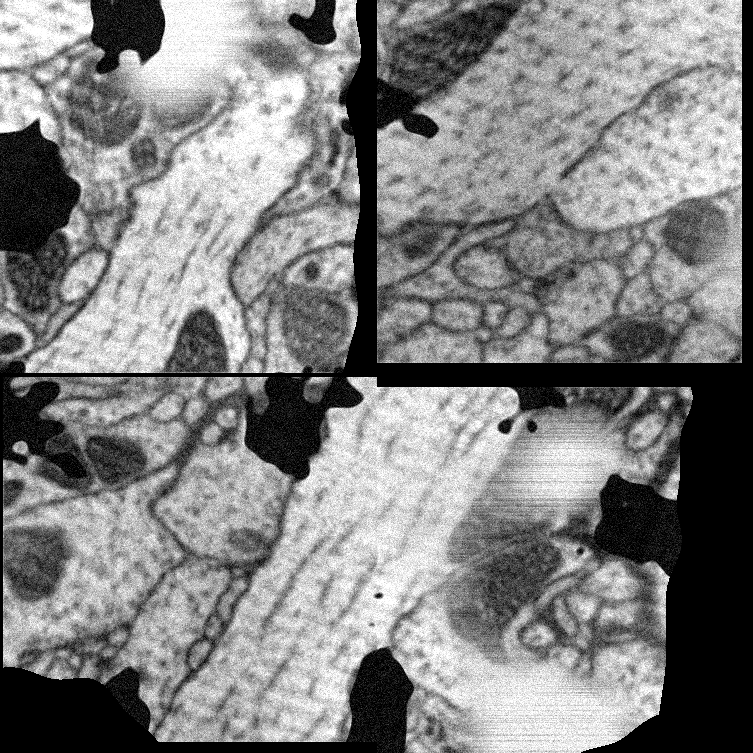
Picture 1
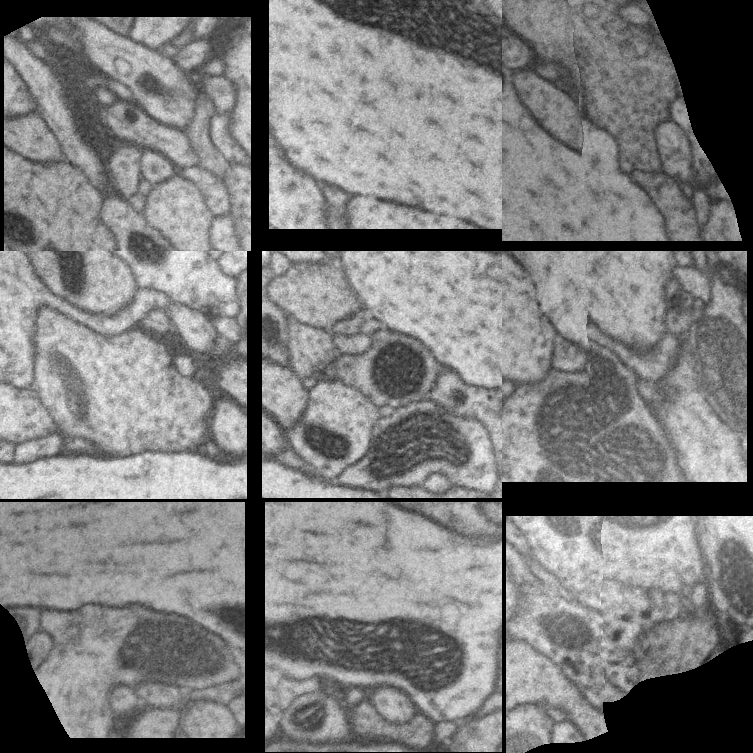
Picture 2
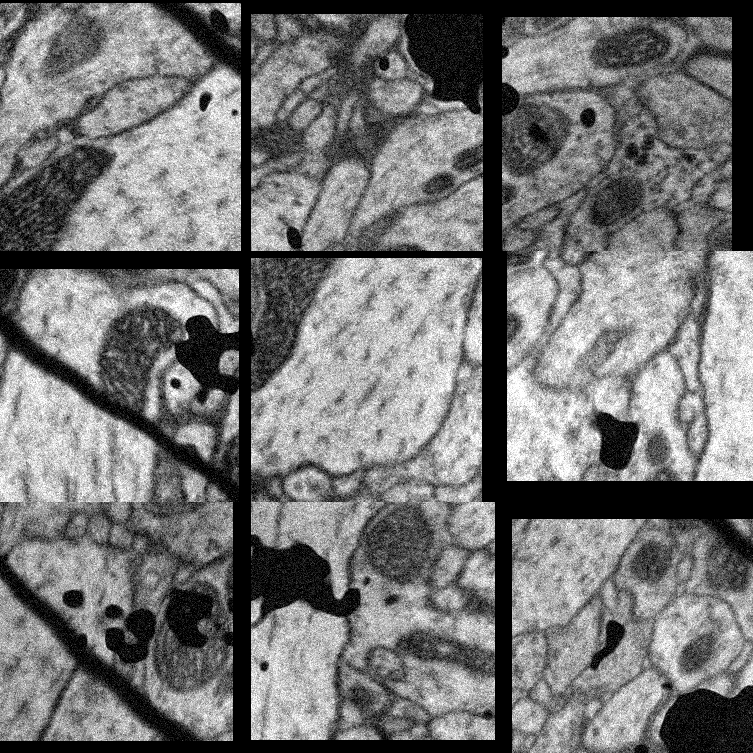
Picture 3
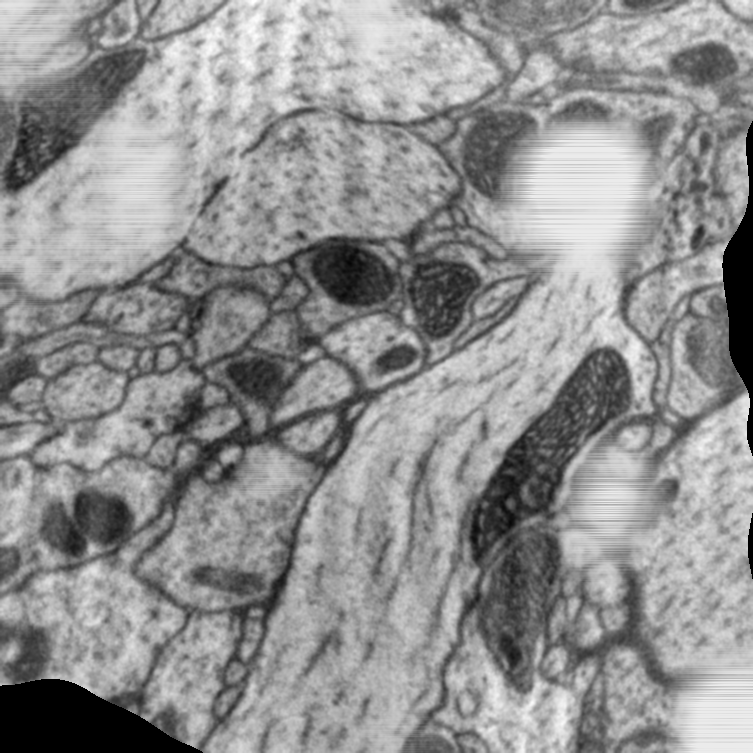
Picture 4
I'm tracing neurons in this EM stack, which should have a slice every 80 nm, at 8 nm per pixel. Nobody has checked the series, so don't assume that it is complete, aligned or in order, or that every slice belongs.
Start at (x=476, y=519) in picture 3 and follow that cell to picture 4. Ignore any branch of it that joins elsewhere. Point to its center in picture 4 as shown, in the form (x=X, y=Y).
(x=605, y=583)

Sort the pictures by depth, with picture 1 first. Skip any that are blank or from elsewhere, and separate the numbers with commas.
1, 4, 2, 3

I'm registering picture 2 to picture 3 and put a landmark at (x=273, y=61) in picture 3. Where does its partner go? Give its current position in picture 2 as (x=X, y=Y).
(x=141, y=53)

